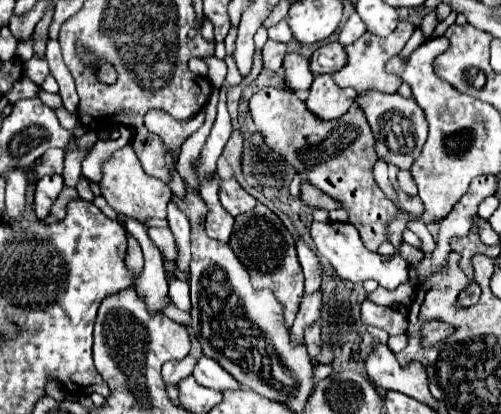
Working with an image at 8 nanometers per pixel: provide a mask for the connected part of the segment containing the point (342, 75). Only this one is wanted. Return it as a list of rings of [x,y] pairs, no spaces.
[[[399,22],[399,26],[395,28],[395,32],[391,32],[387,38],[381,38],[381,36],[373,36],[369,32],[365,32],[357,42],[353,42],[351,46],[347,46],[347,56],[349,56],[349,62],[343,70],[339,70],[337,74],[333,74],[333,80],[337,86],[341,88],[353,88],[357,94],[361,92],[367,92],[367,90],[379,90],[379,92],[387,92],[387,94],[393,94],[399,90],[401,86],[401,78],[395,76],[395,74],[389,74],[385,70],[385,64],[389,58],[397,56],[405,42],[409,40],[409,36],[413,34],[415,26],[411,22]]]

